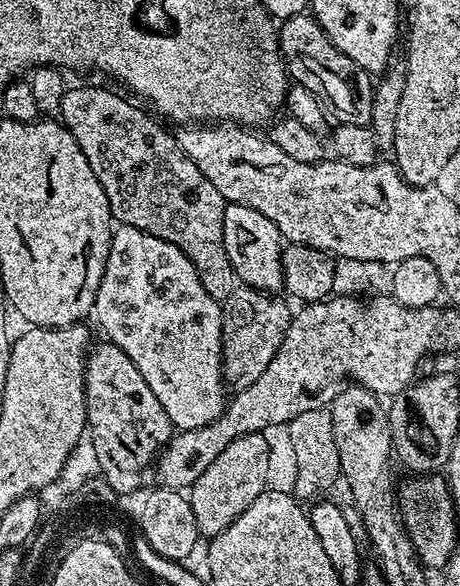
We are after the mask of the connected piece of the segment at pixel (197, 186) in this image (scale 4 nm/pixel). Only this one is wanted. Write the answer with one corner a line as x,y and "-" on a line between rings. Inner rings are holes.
73,87
66,90
61,106
60,118
70,133
79,141
95,177
107,193
109,208
114,220
126,227
134,227
143,233
151,233
179,249
197,267
201,280
211,297
218,301
228,301
238,289
239,280
227,255
227,245
223,237
226,201
199,173
195,161
183,153
177,143
177,136
161,123
156,123
145,111
140,111
133,103
128,103
121,95
108,91
105,87

